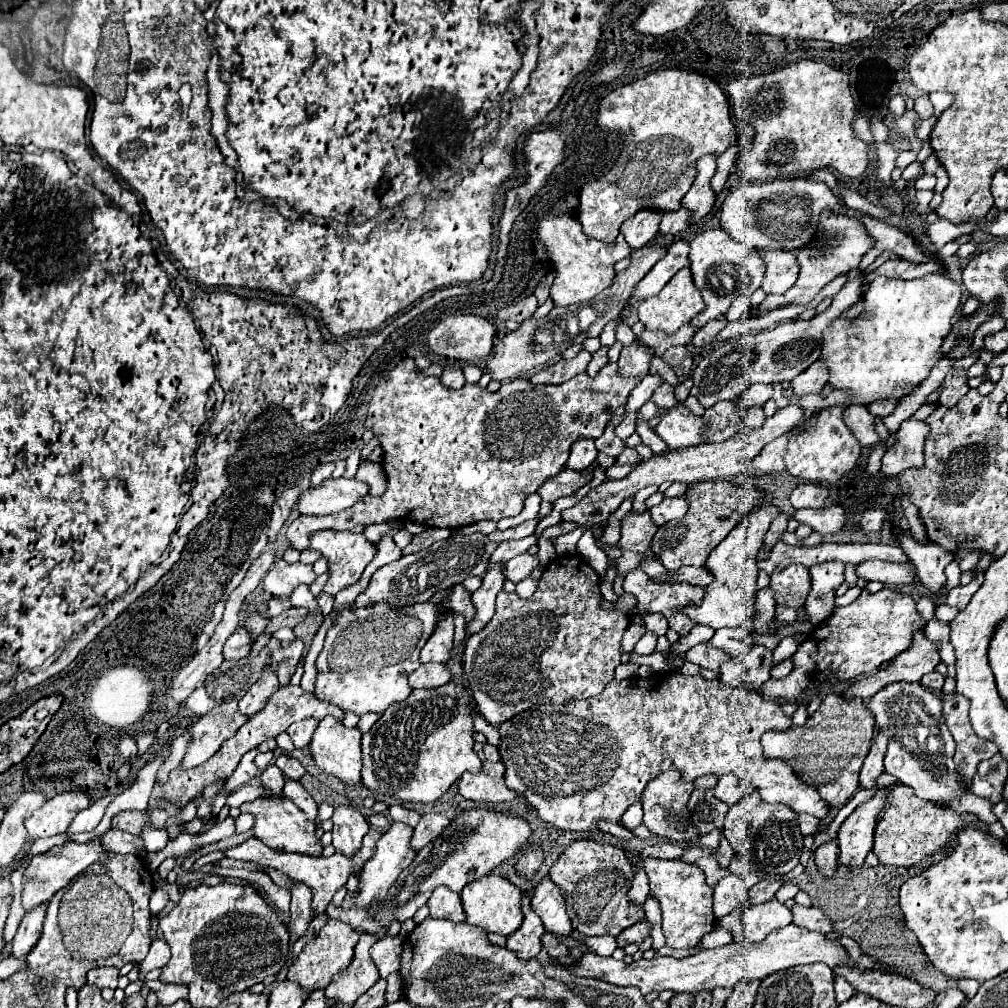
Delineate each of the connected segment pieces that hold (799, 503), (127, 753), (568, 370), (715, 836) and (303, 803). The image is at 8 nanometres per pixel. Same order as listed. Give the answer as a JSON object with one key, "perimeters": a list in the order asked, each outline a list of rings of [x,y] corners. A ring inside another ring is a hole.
{"perimeters":[[[[801,482],[791,492],[791,504],[793,508],[823,508],[827,504],[829,488],[817,482]]],[[[123,736],[123,738],[119,738],[119,742],[117,742],[117,750],[119,750],[119,754],[123,754],[125,758],[131,758],[131,756],[135,756],[135,752],[137,752],[137,744],[135,744],[135,740],[133,740],[131,736]]],[[[581,350],[571,360],[559,360],[559,362],[553,362],[553,364],[541,368],[535,376],[531,376],[531,382],[535,382],[535,384],[559,384],[559,382],[567,382],[573,376],[577,376],[579,372],[583,372],[589,362],[591,362],[591,354],[587,350]]],[[[716,828],[713,832],[700,837],[697,841],[691,841],[690,845],[706,846],[709,848],[717,848],[720,842],[720,835],[722,834],[721,828]]],[[[283,773],[285,779],[285,786],[283,789],[283,796],[291,798],[297,806],[307,814],[307,817],[314,821],[317,817],[317,804],[302,786],[299,781],[290,779]]]]}

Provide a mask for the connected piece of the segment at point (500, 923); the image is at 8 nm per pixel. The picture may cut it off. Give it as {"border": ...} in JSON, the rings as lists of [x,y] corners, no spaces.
{"border":[[[487,874],[487,876],[481,876],[479,880],[471,880],[459,892],[459,896],[463,902],[463,910],[465,910],[465,922],[479,926],[487,932],[499,932],[503,936],[509,936],[511,932],[515,932],[515,928],[519,928],[523,920],[521,890],[499,874]]]}

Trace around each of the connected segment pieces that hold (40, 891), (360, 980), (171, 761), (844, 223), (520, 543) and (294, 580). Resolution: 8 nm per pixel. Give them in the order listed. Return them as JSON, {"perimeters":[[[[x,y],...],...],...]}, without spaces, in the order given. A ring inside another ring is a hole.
{"perimeters":[[[[89,840],[85,844],[65,842],[61,846],[53,846],[45,854],[33,856],[31,862],[27,864],[25,872],[23,872],[23,892],[21,892],[21,904],[23,904],[23,908],[29,910],[31,906],[35,908],[37,904],[51,900],[51,896],[57,890],[65,888],[71,878],[75,878],[79,872],[83,872],[87,866],[91,866],[93,862],[99,862],[99,860],[105,860],[105,852],[99,846],[99,840]]],[[[369,932],[361,934],[355,946],[353,962],[349,964],[347,972],[343,976],[335,976],[335,980],[325,988],[327,998],[335,998],[339,1002],[355,1000],[359,992],[365,992],[367,988],[371,988],[371,984],[375,984],[375,980],[379,980],[379,970],[369,954],[371,946],[377,940],[379,938],[375,934],[369,934]]],[[[185,732],[185,734],[181,734],[181,736],[177,736],[175,740],[173,740],[173,750],[171,750],[171,756],[165,760],[165,764],[159,768],[159,772],[157,772],[157,782],[165,782],[167,780],[167,776],[169,776],[169,772],[183,760],[183,756],[185,756],[185,752],[187,752],[187,748],[189,748],[189,744],[191,744],[191,734],[189,732]]],[[[821,212],[817,228],[821,228],[821,240],[831,240],[831,242],[821,242],[821,244],[811,244],[809,242],[809,244],[795,250],[797,264],[799,264],[797,282],[785,294],[767,294],[763,304],[759,304],[759,308],[763,312],[771,312],[771,310],[785,308],[785,306],[805,306],[805,304],[809,304],[823,290],[823,286],[827,286],[837,276],[847,274],[851,268],[857,268],[863,254],[873,248],[873,238],[869,236],[869,232],[865,230],[865,226],[859,218],[851,218],[851,216],[835,214],[835,212]],[[825,228],[837,228],[837,242],[833,240],[833,236],[829,236],[829,230],[825,230]]],[[[529,536],[529,538],[523,538],[523,540],[511,540],[511,542],[499,544],[497,550],[495,550],[495,554],[491,556],[491,560],[489,560],[489,564],[487,564],[487,570],[489,570],[491,566],[495,566],[495,564],[503,564],[503,562],[511,560],[511,558],[517,556],[517,554],[523,554],[523,552],[525,552],[529,546],[533,546],[535,542],[537,542],[537,538],[535,538],[535,536]]],[[[277,560],[263,578],[263,588],[269,596],[289,596],[299,584],[313,584],[315,578],[311,564],[287,564],[285,560]]]]}

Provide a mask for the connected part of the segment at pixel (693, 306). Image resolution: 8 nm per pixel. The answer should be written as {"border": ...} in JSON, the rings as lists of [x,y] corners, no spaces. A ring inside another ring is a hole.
{"border":[[[683,268],[665,284],[659,294],[639,304],[639,320],[647,330],[673,334],[701,310],[705,310],[701,292],[695,288],[689,268]]]}

